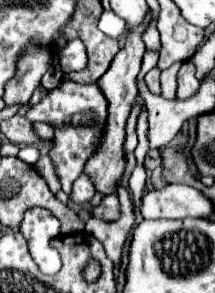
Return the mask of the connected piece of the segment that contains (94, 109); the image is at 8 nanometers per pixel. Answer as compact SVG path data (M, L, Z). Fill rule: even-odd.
M63 78L61 84L49 90L49 94L37 106L31 106L25 112L25 118L29 122L47 122L54 127L49 158L55 166L55 174L65 194L72 192L73 182L83 172L85 162L99 148L101 136L105 132L107 116L109 116L109 106L107 106L107 98L103 90L99 88L99 84L81 84L69 78Z

